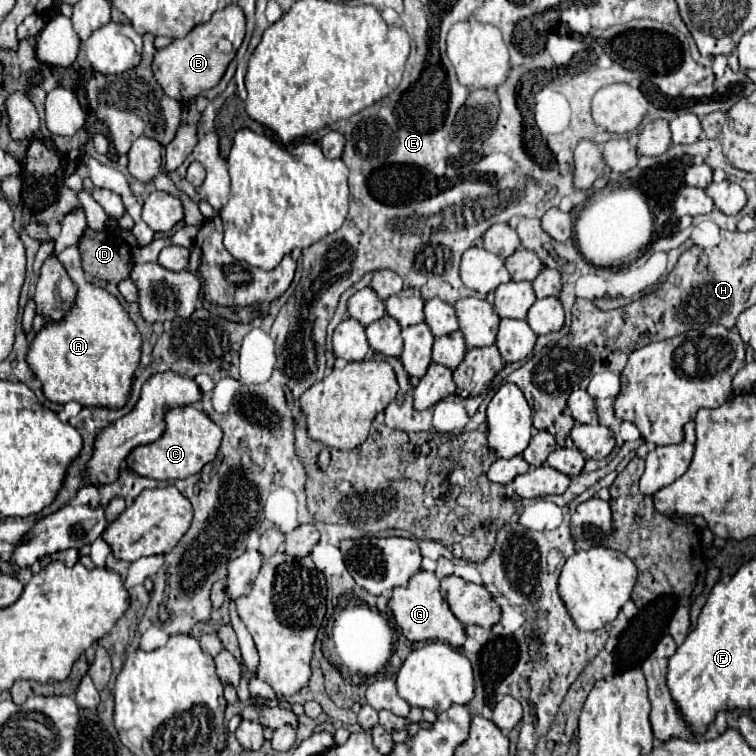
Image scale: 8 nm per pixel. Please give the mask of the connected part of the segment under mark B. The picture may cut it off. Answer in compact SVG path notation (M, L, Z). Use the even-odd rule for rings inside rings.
M227 5L225 9L219 9L207 23L201 23L193 27L183 39L173 39L171 45L159 49L153 59L153 75L157 83L163 87L165 95L179 101L179 103L189 103L191 99L199 97L203 91L215 87L231 59L235 57L239 45L243 43L245 37L245 15L239 5ZM227 39L231 43L231 51L225 53L217 49L219 41Z

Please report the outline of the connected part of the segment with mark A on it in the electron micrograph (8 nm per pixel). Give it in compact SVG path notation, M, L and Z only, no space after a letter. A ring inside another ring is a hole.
M79 245L67 247L57 257L77 283L79 293L73 309L61 323L47 323L35 335L27 363L43 383L43 395L53 403L65 405L77 401L81 407L121 409L131 397L133 377L141 357L141 335L111 293L86 281Z

